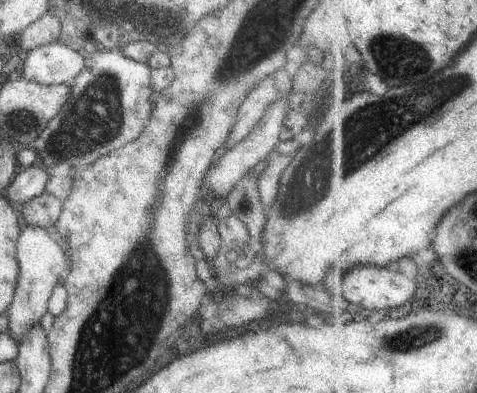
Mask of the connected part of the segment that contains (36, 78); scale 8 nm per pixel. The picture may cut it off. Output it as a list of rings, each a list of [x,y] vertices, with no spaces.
[[[57,41],[30,49],[20,61],[22,78],[38,84],[67,82],[78,75],[83,67],[81,54]]]

